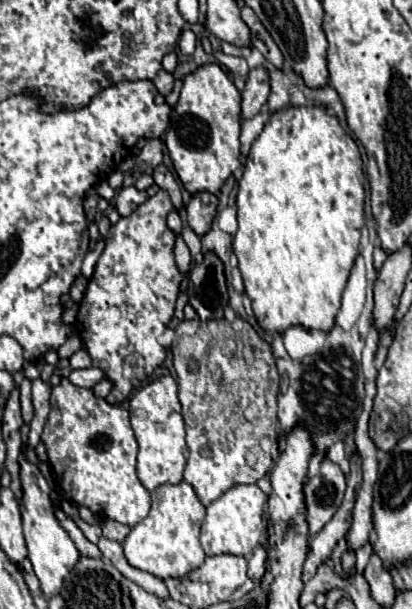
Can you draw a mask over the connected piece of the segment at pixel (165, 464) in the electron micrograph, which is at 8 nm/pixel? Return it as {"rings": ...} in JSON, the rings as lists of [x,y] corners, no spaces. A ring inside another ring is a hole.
{"rings":[[[162,376],[130,396],[130,422],[140,446],[138,478],[146,490],[154,490],[160,484],[182,482],[188,448],[184,440],[184,420],[176,392],[176,380],[172,376]]]}

